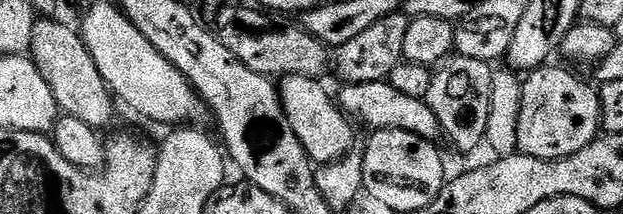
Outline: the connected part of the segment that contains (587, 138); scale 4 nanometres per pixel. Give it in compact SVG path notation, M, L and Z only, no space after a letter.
M544 65L528 74L523 83L518 150L538 159L564 159L589 145L601 131L599 93L590 82L578 79L566 66Z

